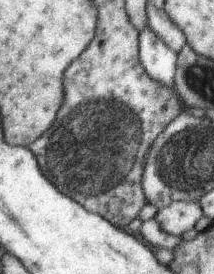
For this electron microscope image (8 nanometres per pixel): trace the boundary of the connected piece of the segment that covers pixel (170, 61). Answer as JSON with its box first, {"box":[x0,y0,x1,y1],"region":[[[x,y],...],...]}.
{"box":[139,26,177,89],"region":[[[149,26],[139,34],[139,59],[152,80],[173,89],[177,53],[170,50]]]}

